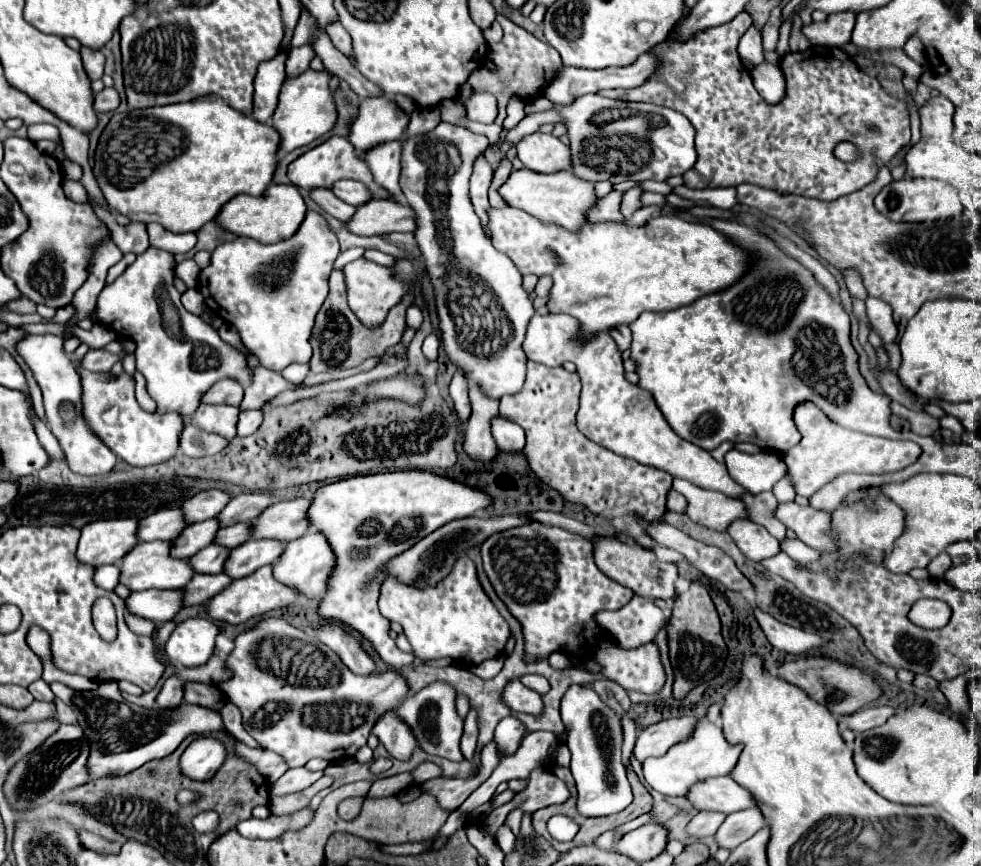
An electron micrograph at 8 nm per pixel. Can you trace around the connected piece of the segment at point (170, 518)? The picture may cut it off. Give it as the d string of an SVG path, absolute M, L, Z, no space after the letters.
M162 509L140 521L136 537L138 541L172 541L184 527L180 509Z

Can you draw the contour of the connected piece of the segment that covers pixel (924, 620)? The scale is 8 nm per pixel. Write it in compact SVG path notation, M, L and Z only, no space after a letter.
M920 599L912 605L908 617L912 623L924 629L938 629L948 623L950 607L938 599Z

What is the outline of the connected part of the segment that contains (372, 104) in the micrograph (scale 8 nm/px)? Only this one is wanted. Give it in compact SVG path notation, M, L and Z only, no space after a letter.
M386 93L380 97L368 97L368 101L362 101L358 107L358 117L348 139L362 153L378 143L400 139L408 127L408 121L410 115Z

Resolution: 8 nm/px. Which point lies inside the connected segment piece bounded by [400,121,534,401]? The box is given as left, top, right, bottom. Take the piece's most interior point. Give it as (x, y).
(483, 312)

